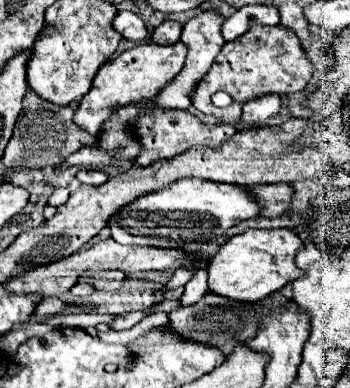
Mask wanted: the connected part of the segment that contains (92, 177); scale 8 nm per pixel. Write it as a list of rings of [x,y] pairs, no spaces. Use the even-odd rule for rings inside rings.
[[[80,169],[76,177],[82,185],[90,185],[90,187],[96,187],[96,185],[108,181],[108,175],[100,169]]]

